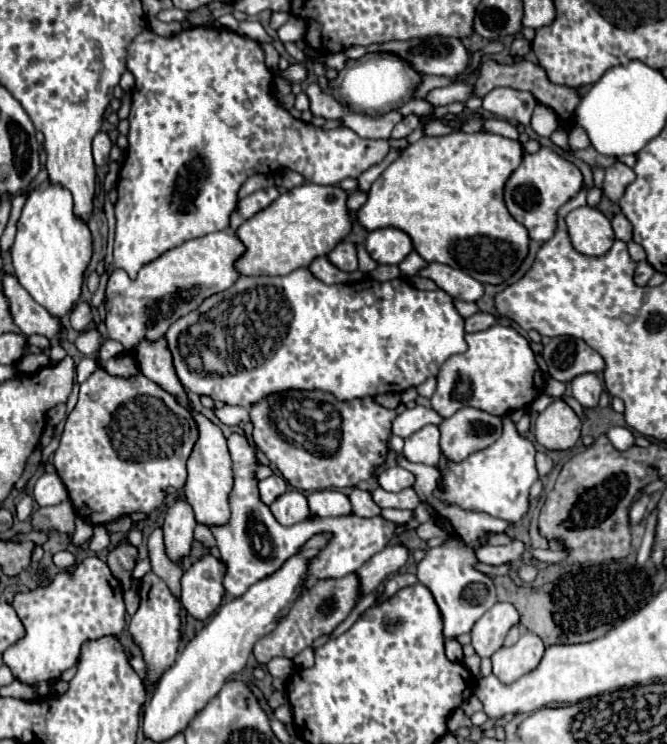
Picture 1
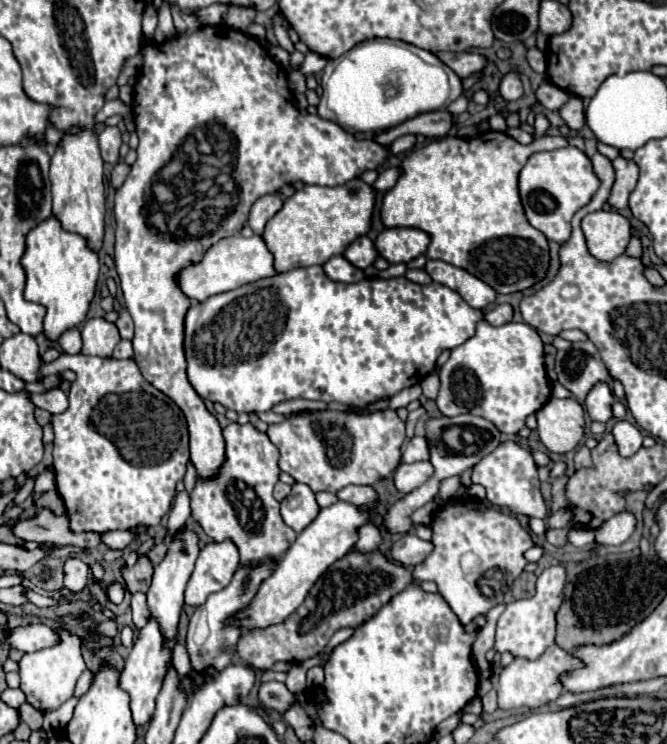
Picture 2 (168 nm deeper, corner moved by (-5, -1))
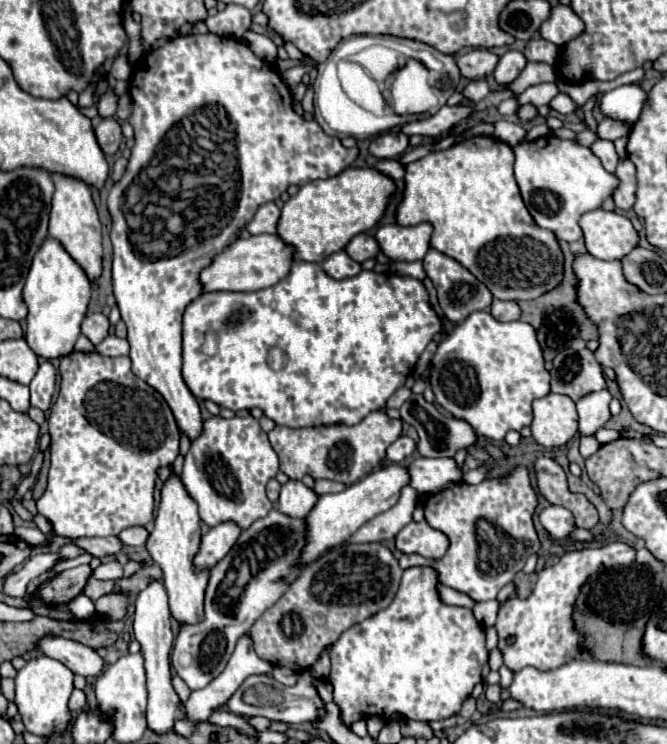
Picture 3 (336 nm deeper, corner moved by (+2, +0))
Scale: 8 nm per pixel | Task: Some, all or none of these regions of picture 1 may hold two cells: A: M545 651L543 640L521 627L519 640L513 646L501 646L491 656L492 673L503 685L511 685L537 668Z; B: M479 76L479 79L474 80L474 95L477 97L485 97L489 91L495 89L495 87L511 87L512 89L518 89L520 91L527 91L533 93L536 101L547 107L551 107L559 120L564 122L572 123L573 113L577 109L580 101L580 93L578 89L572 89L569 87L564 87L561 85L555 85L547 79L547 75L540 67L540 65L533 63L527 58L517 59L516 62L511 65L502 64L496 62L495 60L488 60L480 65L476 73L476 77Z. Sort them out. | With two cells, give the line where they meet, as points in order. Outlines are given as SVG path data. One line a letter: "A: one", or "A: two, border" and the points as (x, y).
A: one
B: one

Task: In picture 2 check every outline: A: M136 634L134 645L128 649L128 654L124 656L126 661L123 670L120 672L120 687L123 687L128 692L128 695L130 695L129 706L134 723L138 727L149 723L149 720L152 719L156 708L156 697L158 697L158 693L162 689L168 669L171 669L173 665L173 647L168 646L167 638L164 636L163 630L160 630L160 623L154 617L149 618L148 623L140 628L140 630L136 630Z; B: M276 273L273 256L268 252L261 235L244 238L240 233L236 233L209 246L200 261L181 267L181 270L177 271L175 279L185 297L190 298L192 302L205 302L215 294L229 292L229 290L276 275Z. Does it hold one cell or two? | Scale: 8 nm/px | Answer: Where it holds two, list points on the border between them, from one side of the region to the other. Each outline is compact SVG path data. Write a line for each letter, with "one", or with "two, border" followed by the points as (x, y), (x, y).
A: one
B: one

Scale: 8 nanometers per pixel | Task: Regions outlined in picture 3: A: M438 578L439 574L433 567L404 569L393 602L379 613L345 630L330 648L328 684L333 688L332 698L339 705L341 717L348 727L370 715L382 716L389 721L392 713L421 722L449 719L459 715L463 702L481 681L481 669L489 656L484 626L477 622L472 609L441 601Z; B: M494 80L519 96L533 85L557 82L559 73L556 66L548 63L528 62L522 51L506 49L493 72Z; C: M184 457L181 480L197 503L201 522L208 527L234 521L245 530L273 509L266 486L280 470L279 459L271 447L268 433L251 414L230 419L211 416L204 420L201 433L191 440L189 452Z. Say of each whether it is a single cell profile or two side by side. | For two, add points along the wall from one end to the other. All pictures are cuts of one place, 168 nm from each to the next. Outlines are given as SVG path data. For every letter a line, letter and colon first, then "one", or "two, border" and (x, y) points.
A: one
B: two, border (528, 62), (517, 75), (506, 86)
C: one

